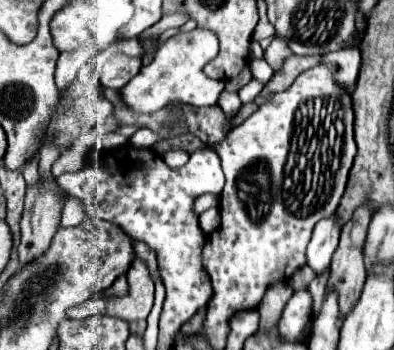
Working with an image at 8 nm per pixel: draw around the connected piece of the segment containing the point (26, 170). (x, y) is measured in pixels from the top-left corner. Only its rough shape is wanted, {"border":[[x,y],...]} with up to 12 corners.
{"border":[[39,158],[27,162],[22,168],[26,184],[33,178],[40,178],[38,173]]}

